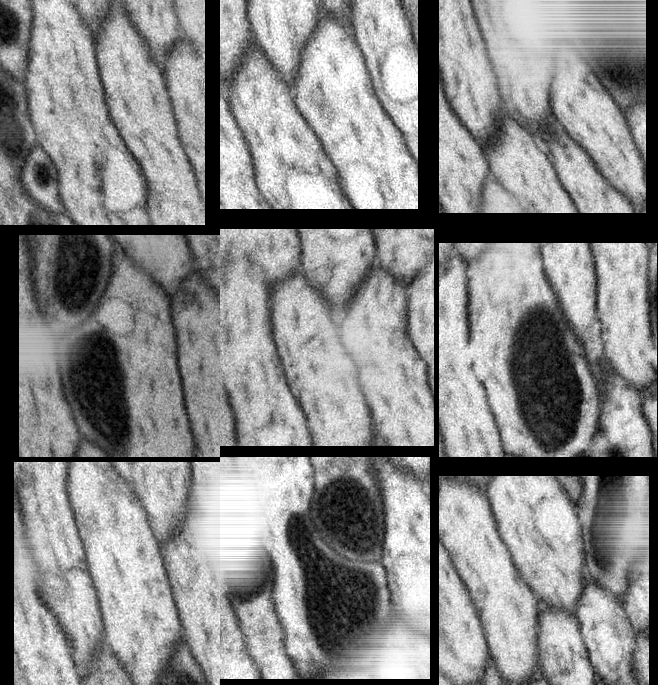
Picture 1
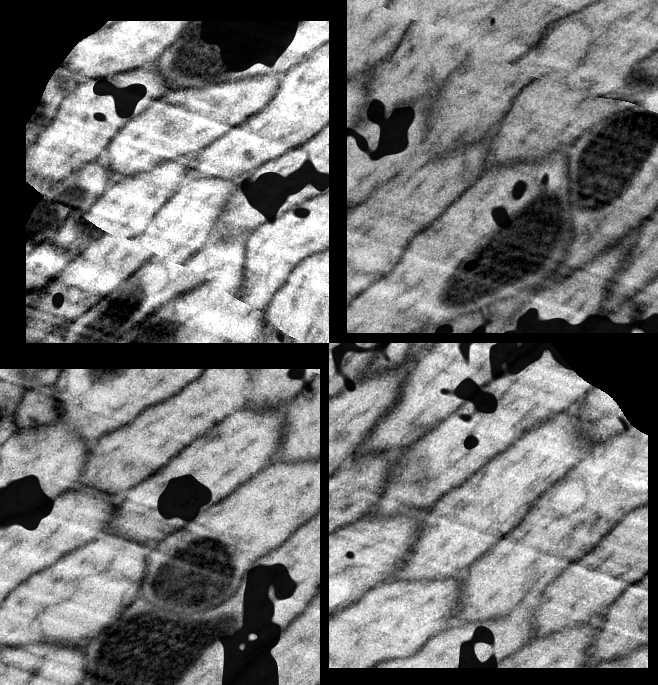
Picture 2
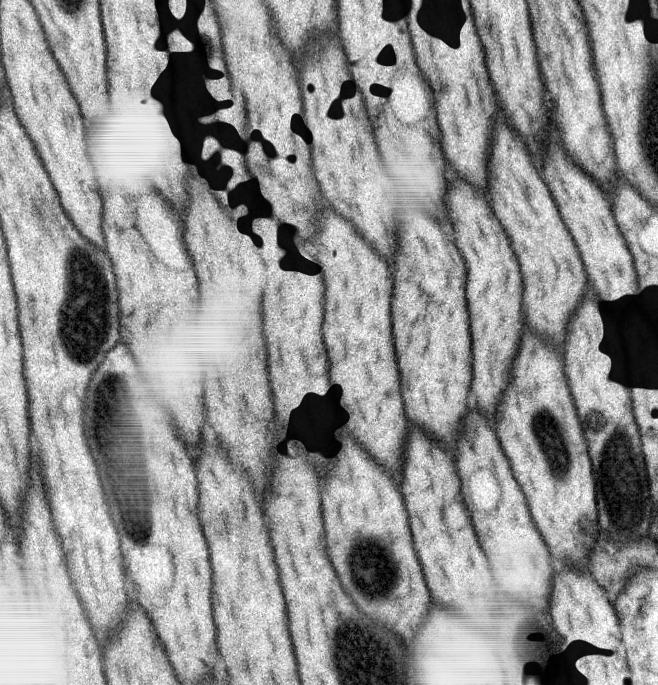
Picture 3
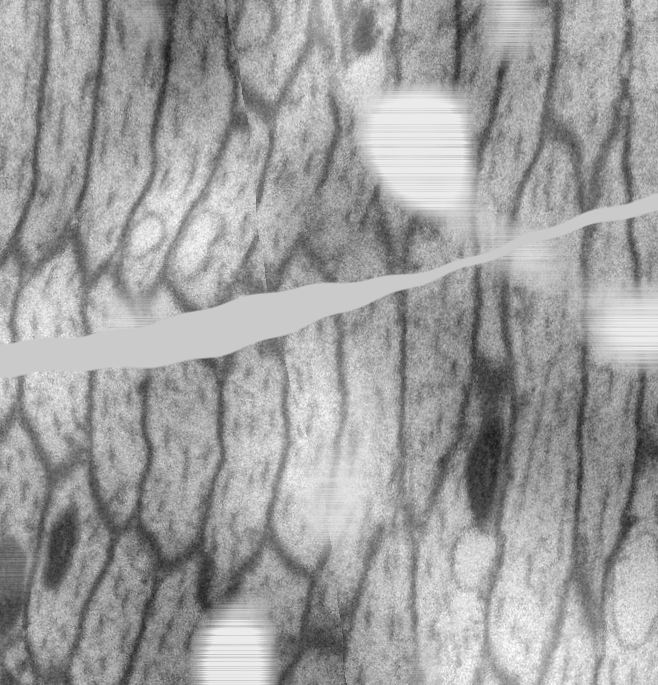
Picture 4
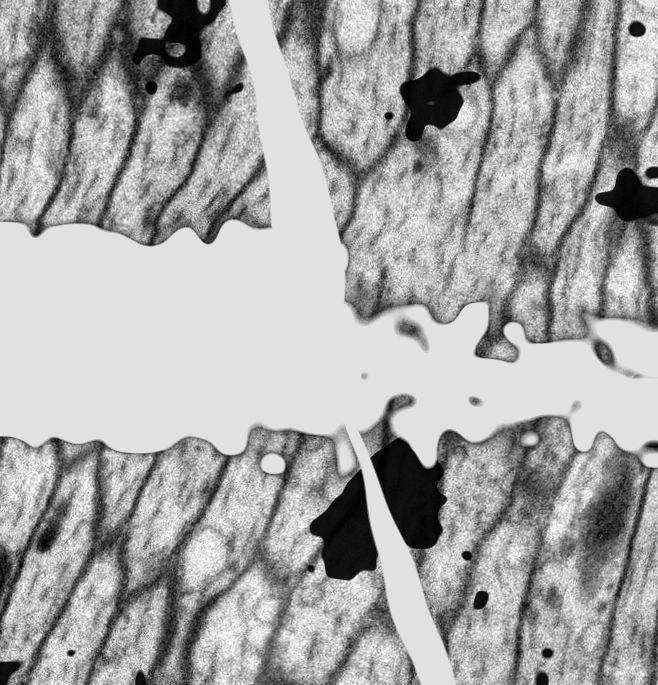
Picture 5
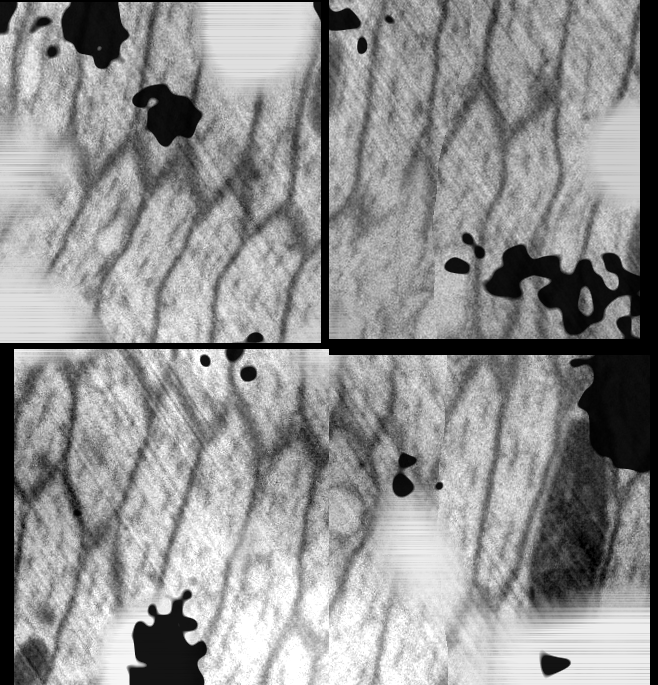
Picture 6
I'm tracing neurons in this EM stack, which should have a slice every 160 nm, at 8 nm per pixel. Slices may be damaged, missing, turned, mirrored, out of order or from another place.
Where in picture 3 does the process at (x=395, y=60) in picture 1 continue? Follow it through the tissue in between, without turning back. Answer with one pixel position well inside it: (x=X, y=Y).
(x=494, y=288)

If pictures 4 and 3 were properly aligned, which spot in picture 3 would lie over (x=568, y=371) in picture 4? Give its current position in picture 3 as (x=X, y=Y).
(x=41, y=398)

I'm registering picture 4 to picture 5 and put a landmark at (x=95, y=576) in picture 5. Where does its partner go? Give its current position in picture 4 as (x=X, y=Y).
(x=108, y=618)

